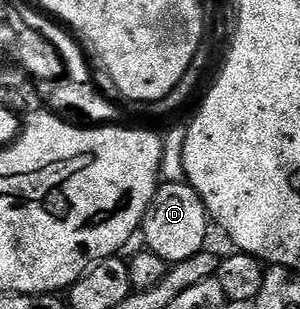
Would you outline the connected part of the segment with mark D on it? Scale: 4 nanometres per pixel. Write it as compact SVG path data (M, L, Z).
M163 183L158 193L152 198L150 208L142 219L140 236L146 239L145 247L160 258L164 258L167 265L173 266L192 258L192 254L200 254L207 247L206 235L212 229L212 221L206 215L206 207L196 194L191 184Z

